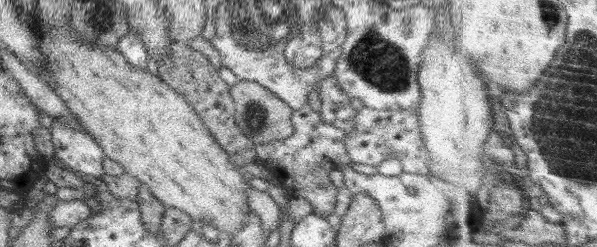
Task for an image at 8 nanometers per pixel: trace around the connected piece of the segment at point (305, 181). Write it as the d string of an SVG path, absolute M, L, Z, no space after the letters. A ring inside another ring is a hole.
M308 102L300 109L293 110L291 120L294 131L290 137L271 143L255 144L259 163L272 173L273 179L281 184L289 195L306 199L312 205L313 214L328 218L335 211L336 195L339 191L331 183L329 173L332 170L343 171L354 164L345 146L347 135L331 123L326 123L321 113L312 110Z

